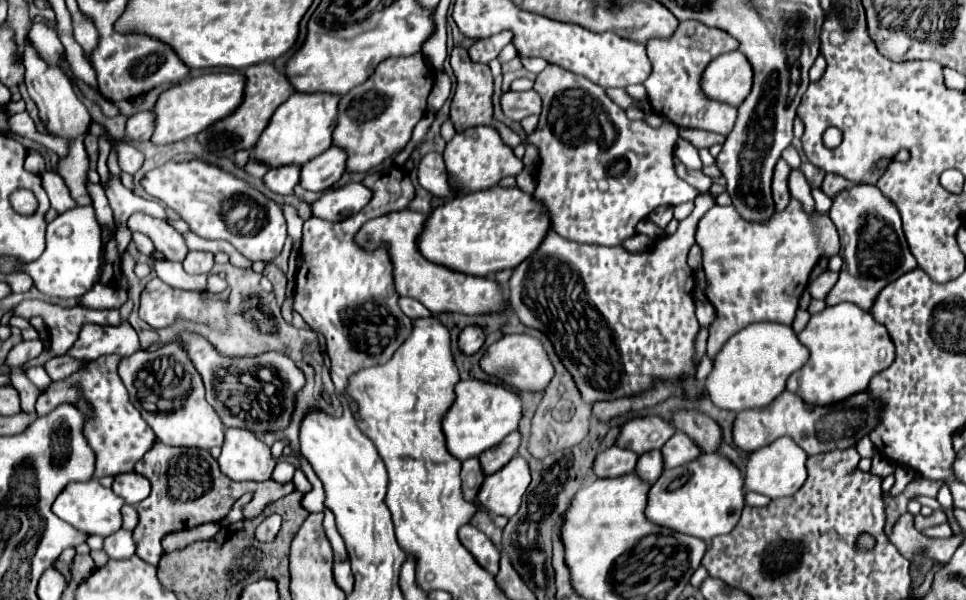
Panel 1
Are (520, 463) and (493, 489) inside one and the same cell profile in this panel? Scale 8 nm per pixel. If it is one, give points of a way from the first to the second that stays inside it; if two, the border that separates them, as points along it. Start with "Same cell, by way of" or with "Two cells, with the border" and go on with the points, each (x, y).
Same cell, by way of (497, 489)

